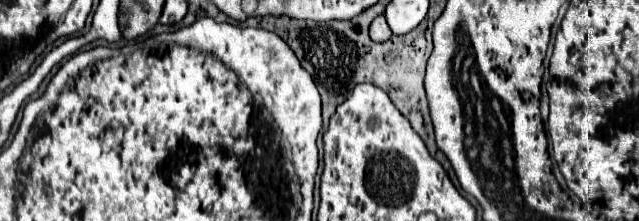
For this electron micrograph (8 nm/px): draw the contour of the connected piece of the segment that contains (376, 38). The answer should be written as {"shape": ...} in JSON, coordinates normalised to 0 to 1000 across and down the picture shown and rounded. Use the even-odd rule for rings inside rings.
{"shape":[[[590,72],[584,100],[581,100],[581,127],[577,127],[577,172],[584,190],[606,190],[612,172],[612,136],[603,100],[603,72]]]}

